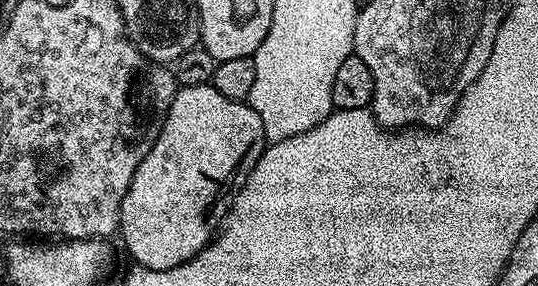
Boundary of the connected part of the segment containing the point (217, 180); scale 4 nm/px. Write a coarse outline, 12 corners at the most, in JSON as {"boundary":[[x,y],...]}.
{"boundary":[[179,88],[121,202],[149,270],[216,235],[267,143],[250,104]]}

